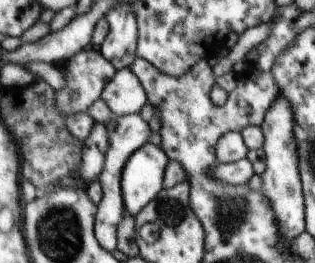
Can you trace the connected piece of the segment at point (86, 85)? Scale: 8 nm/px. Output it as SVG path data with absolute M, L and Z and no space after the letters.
M96 48L83 49L71 58L66 67L66 87L56 91L56 104L67 118L78 112L87 112L87 107L100 98L102 88L113 78L114 65Z

